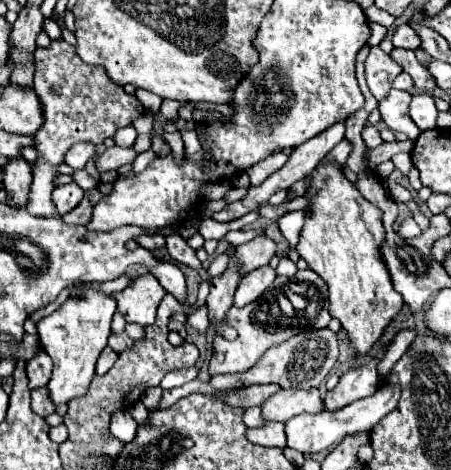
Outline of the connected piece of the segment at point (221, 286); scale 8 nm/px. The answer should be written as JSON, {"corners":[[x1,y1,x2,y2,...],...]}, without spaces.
{"corners":[[231,254,229,268,225,270,225,274,221,278,213,278,211,292,207,296,209,322,213,324,215,334,223,336,225,340,235,340,237,338,237,330,225,324,225,316,227,316,229,308,233,306,233,294,237,290,239,280,241,278,239,278,239,272,237,272,237,266,235,266,235,256]]}

